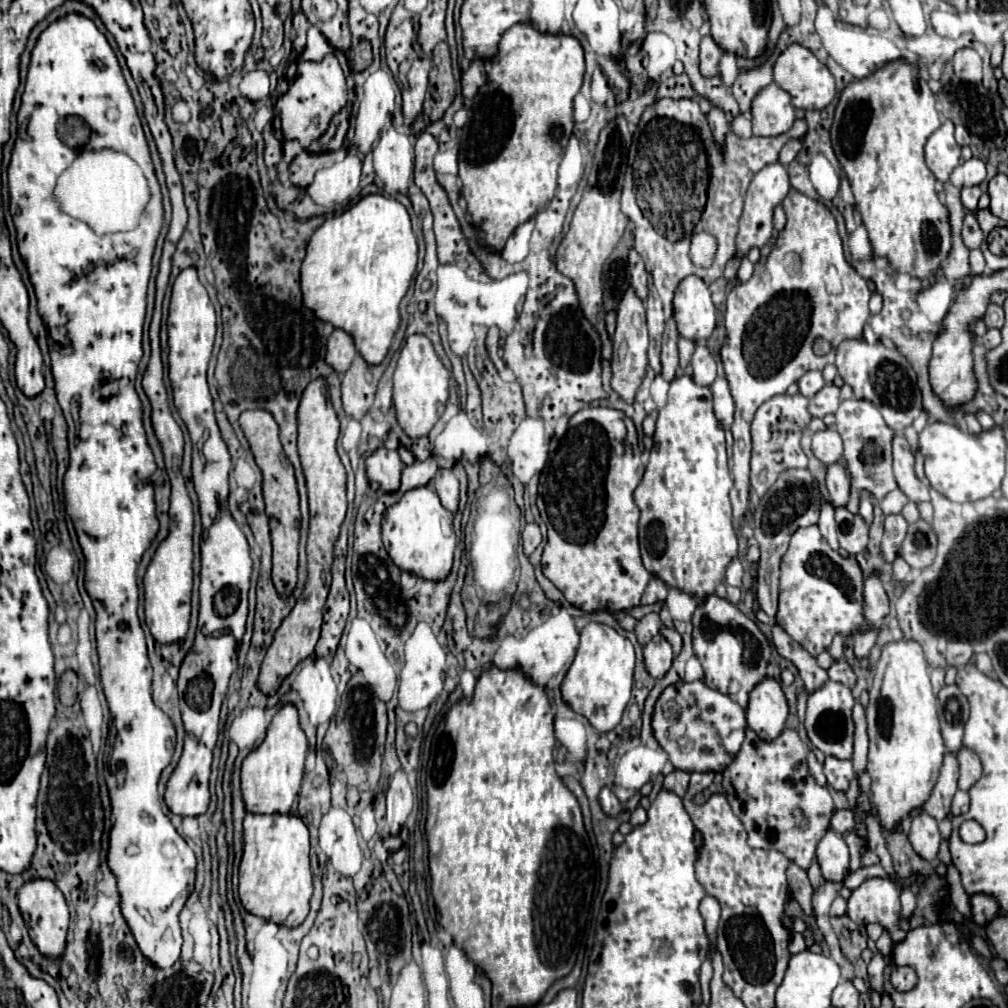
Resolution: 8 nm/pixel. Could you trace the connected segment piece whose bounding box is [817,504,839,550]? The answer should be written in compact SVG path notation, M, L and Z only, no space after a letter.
M831 504L821 506L821 518L819 518L817 526L819 526L823 538L829 542L829 546L839 550L839 542L837 542L837 534L835 534L835 520L833 520L833 506Z

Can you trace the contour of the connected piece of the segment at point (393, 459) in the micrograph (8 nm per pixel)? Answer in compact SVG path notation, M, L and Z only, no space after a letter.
M384 446L365 460L367 477L375 480L385 492L393 492L399 488L403 466L398 451L388 450Z

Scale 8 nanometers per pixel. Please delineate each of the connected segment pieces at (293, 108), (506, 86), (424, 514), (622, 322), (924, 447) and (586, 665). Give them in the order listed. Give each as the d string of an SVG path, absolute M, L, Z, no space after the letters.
M327 54L319 62L299 62L297 78L289 86L283 98L279 98L277 108L281 116L281 130L285 140L299 140L303 148L309 148L329 126L333 114L337 114L347 104L345 76L335 54Z
M519 22L515 26L511 26L501 42L499 42L499 52L491 58L493 66L487 74L487 80L485 84L479 88L477 96L473 98L473 108L471 108L471 118L469 122L463 126L463 136L461 136L461 144L459 144L459 178L463 182L463 188L461 188L461 194L465 196L467 200L467 212L473 216L473 222L479 222L483 232L485 232L485 238L487 242L497 250L501 252L501 248L505 246L507 238L511 236L511 232L523 224L525 220L533 218L537 214L537 210L541 206L545 206L547 202L551 202L555 190L557 190L557 168L559 168L559 162L561 162L561 156L567 148L567 142L573 134L573 98L575 94L579 92L581 84L583 84L583 72L585 72L585 58L583 58L583 46L581 42L575 38L575 36L569 36L569 34L551 34L551 32L541 32L537 30L531 22Z
M419 486L407 490L397 504L383 514L383 544L391 560L411 574L427 580L443 580L451 572L455 552L455 530L453 514L443 508L437 492L431 486Z
M629 288L619 302L617 308L617 330L613 334L613 378L611 378L611 388L625 400L633 402L633 396L645 376L647 368L647 346L649 346L649 336L647 336L647 310L645 302L635 296L635 290Z
M937 420L927 422L927 426L919 432L919 452L925 458L927 480L931 488L953 502L981 500L1001 488L1001 480L1005 476L1005 448L1007 442L1001 426L969 434L957 424Z
M589 622L581 630L581 644L577 656L561 684L565 702L579 714L583 714L591 726L599 732L613 730L623 716L623 710L631 698L635 668L635 650L629 638L605 626L601 622Z

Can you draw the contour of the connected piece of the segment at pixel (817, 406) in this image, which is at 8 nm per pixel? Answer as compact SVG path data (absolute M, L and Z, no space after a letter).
M827 384L821 388L811 400L809 400L809 412L817 418L823 418L825 414L833 414L839 406L839 388L835 384Z

